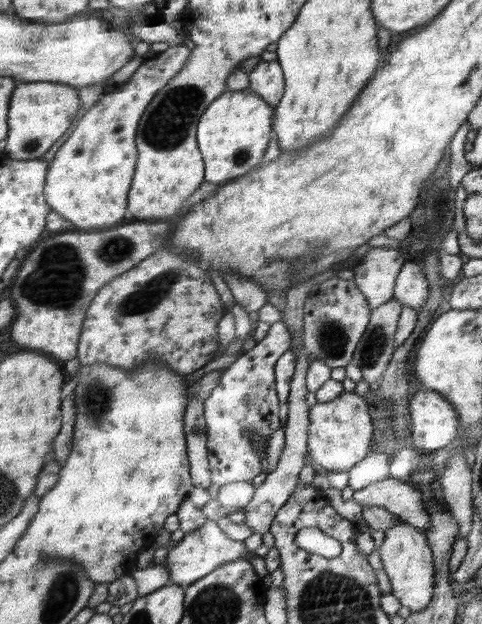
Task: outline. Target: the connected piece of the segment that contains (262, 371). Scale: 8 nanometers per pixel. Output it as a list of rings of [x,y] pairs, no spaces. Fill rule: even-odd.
[[[283,320],[271,324],[267,335],[261,341],[257,341],[251,350],[244,353],[229,368],[224,370],[217,386],[213,388],[211,395],[205,400],[206,447],[210,466],[210,482],[212,484],[217,484],[217,486],[221,487],[230,482],[257,482],[262,477],[262,473],[265,471],[262,456],[265,455],[271,434],[276,432],[277,426],[279,426],[279,400],[277,392],[275,392],[273,368],[275,368],[275,362],[278,362],[278,359],[283,354],[286,354],[290,348],[290,333]],[[255,434],[259,438],[266,438],[264,446],[254,448]]]

